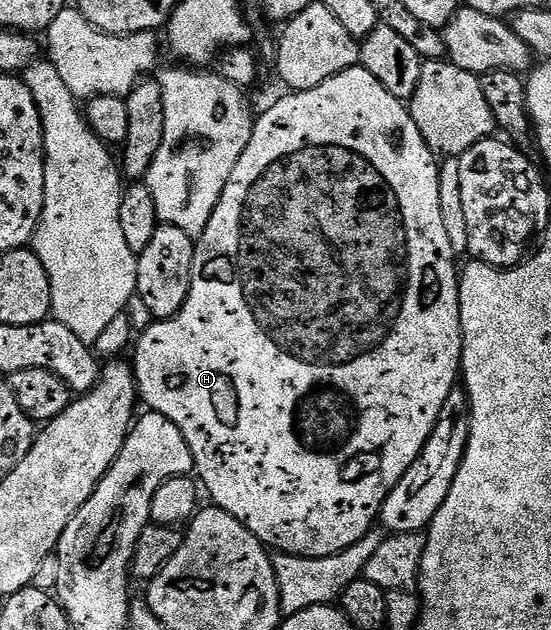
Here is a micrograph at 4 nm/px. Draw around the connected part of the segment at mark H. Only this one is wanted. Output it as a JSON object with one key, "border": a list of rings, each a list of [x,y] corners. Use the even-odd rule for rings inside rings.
{"border":[[[362,67],[346,69],[341,71],[333,79],[321,83],[321,87],[313,87],[309,91],[291,91],[286,94],[280,101],[275,101],[262,114],[256,116],[255,126],[251,132],[249,143],[245,151],[241,151],[241,159],[237,159],[237,167],[233,167],[231,181],[225,187],[213,215],[209,219],[207,229],[197,238],[195,254],[193,255],[193,271],[191,272],[191,286],[189,295],[181,307],[181,311],[176,317],[156,320],[155,325],[151,325],[143,334],[138,334],[137,340],[133,345],[133,368],[135,371],[135,381],[139,384],[139,396],[142,404],[150,412],[165,415],[178,427],[181,435],[185,435],[185,443],[189,443],[189,451],[193,451],[195,460],[194,472],[201,482],[202,488],[212,497],[214,504],[220,509],[224,509],[229,515],[241,522],[262,545],[266,545],[268,550],[278,551],[281,553],[292,553],[298,557],[328,557],[337,555],[353,543],[360,541],[366,533],[372,532],[371,525],[380,520],[383,504],[388,495],[397,487],[397,483],[409,471],[409,467],[414,465],[423,454],[425,443],[431,437],[435,425],[439,422],[441,407],[445,399],[457,387],[457,382],[461,377],[461,366],[463,363],[463,332],[461,331],[461,311],[459,310],[459,278],[460,274],[455,273],[455,261],[457,255],[449,243],[449,235],[445,232],[445,222],[441,219],[441,191],[439,190],[439,167],[440,162],[436,154],[421,139],[421,131],[417,131],[417,123],[413,123],[411,110],[404,102],[399,101],[369,71]]]}

